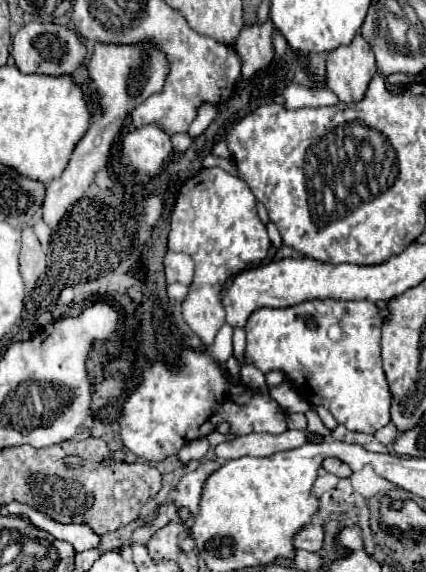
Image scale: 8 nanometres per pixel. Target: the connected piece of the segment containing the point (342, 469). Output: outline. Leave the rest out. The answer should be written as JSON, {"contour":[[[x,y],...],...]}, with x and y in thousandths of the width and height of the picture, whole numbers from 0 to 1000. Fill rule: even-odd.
{"contour":[[[777,799],[758,806],[758,816],[763,816],[763,823],[772,823],[772,827],[782,827],[791,834],[819,834],[829,827],[815,809],[805,809],[796,802],[777,802]]]}

